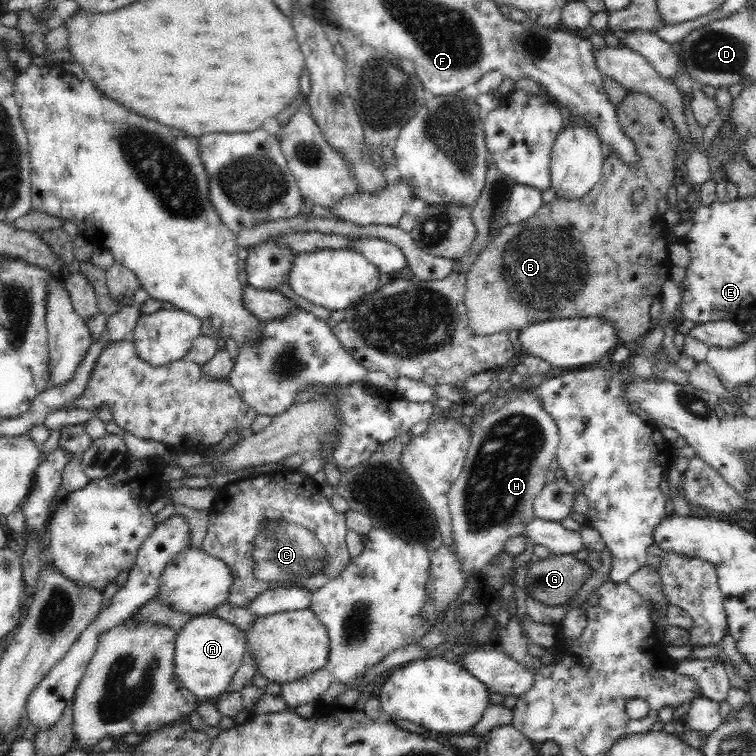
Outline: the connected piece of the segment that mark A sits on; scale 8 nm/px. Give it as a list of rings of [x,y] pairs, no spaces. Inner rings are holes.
[[[194,616],[176,634],[173,657],[175,674],[184,689],[207,702],[228,691],[241,662],[245,660],[245,654],[243,631],[216,616]]]

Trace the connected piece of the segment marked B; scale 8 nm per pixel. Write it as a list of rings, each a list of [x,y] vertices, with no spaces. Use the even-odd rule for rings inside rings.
[[[628,92],[622,102],[616,105],[617,117],[619,118],[620,127],[624,131],[624,135],[628,135],[630,141],[636,145],[638,155],[640,155],[640,166],[638,168],[630,168],[624,162],[620,162],[616,154],[612,154],[605,159],[603,165],[602,179],[594,188],[580,200],[561,200],[554,198],[547,206],[541,208],[524,222],[518,224],[508,224],[504,230],[497,234],[492,244],[489,244],[480,254],[472,270],[468,272],[466,278],[466,290],[464,292],[464,306],[466,307],[466,316],[469,320],[469,328],[477,335],[491,335],[502,331],[517,330],[528,326],[533,322],[552,320],[556,318],[578,318],[578,317],[596,317],[602,321],[608,321],[614,325],[616,329],[616,342],[639,342],[652,328],[650,322],[650,313],[648,308],[654,302],[654,298],[658,298],[661,294],[661,288],[664,282],[669,280],[669,244],[667,243],[666,230],[669,222],[668,216],[658,215],[657,204],[659,200],[667,197],[668,190],[671,188],[675,177],[675,150],[679,144],[677,131],[675,130],[674,121],[671,119],[668,109],[660,104],[656,99],[649,97],[644,93]],[[637,189],[646,189],[646,199],[642,204],[632,204],[631,196]]]

